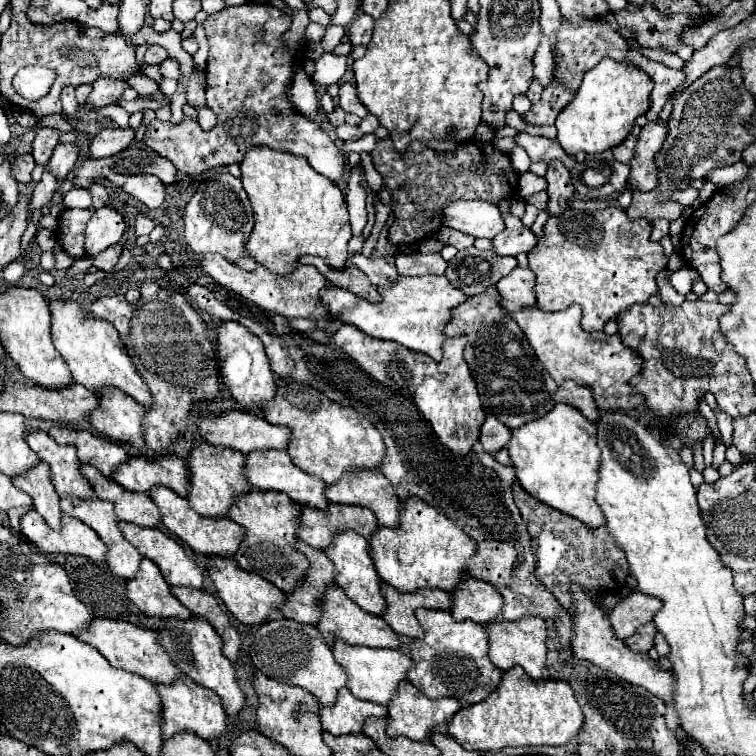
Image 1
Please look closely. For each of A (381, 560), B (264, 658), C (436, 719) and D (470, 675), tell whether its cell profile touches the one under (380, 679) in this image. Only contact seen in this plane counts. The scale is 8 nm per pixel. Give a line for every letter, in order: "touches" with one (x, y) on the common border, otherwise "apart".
A: apart
B: touches (340, 664)
C: touches (395, 693)
D: touches (411, 667)

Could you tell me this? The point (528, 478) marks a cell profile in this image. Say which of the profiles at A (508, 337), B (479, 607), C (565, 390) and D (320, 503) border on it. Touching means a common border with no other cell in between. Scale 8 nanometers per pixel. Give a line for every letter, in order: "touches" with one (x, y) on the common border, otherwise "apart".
A: touches (535, 418)
B: apart
C: touches (576, 409)
D: apart

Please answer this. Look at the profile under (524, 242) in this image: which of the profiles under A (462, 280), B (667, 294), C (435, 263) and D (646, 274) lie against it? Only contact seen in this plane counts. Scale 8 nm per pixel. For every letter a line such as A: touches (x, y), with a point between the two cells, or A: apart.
A: touches (500, 254)
B: apart
C: apart
D: touches (534, 246)

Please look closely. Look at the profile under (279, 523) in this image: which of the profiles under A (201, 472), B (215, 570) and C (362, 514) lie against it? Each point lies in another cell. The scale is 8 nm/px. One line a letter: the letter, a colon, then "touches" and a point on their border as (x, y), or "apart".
A: touches (237, 499)
B: touches (259, 576)
C: touches (300, 524)

